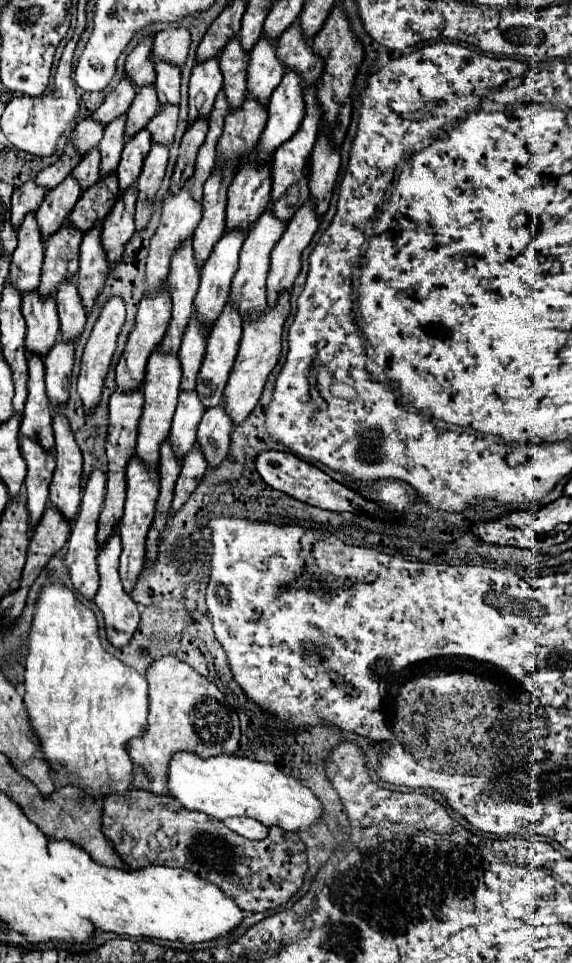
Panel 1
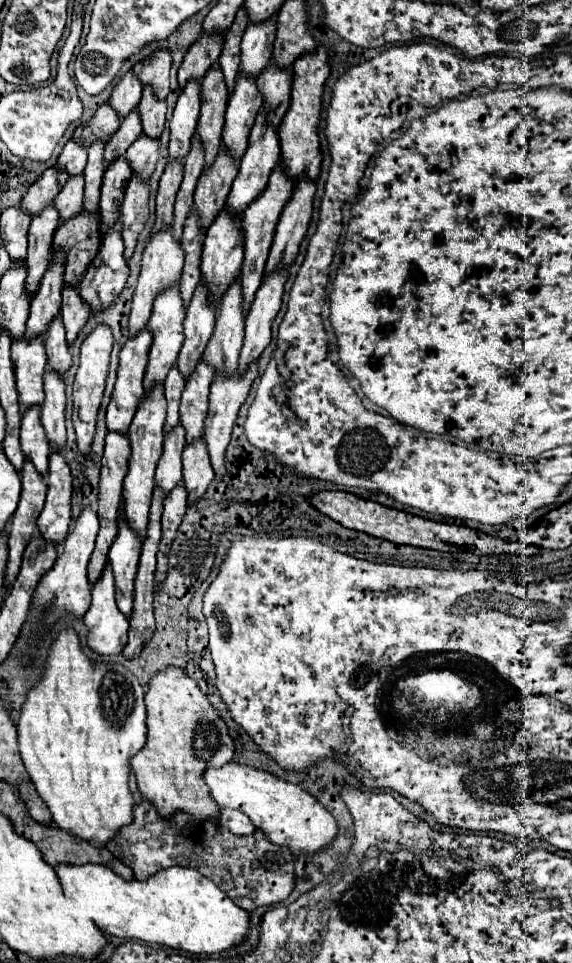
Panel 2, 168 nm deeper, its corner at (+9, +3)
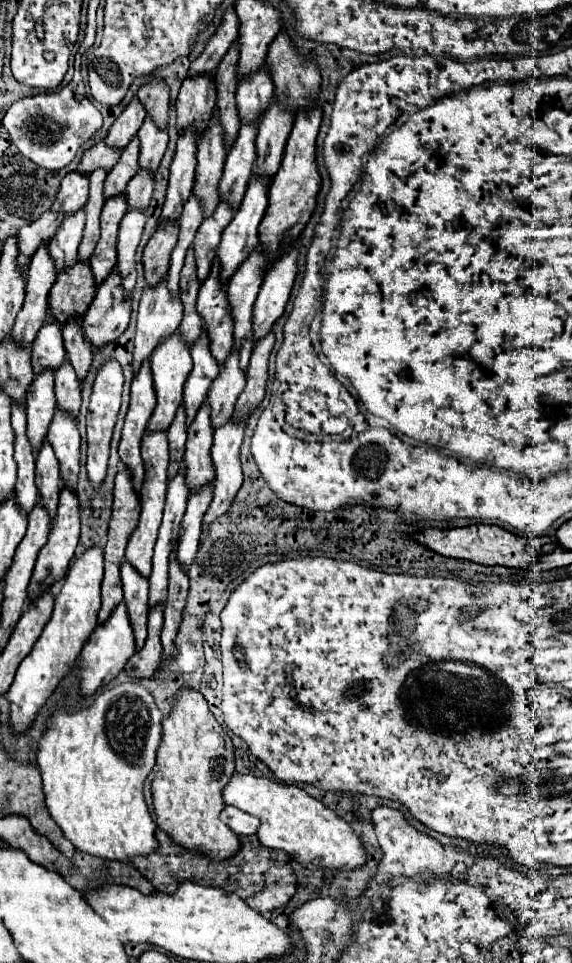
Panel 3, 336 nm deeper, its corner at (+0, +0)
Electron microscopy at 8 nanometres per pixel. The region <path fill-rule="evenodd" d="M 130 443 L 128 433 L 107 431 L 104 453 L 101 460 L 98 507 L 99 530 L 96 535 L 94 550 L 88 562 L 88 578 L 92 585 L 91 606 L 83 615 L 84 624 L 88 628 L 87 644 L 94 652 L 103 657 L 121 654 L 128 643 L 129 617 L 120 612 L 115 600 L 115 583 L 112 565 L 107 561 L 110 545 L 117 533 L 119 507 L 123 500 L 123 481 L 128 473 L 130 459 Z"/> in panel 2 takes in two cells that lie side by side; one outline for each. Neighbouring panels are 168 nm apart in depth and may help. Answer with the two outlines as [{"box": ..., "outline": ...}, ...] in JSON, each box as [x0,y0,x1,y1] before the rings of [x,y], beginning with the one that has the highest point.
[{"box":[87,431,130,585],"outline":[[[107,431],[105,437],[104,453],[101,460],[98,507],[96,509],[99,519],[99,530],[96,535],[94,550],[88,562],[87,571],[91,585],[101,576],[101,571],[107,561],[107,554],[110,545],[114,542],[117,533],[117,519],[119,516],[119,507],[123,500],[123,481],[128,473],[128,461],[130,459],[130,443],[128,433]]]},{"box":[83,563,129,657],"outline":[[[106,563],[101,576],[92,585],[91,606],[83,615],[84,624],[88,628],[87,644],[94,652],[103,657],[121,654],[128,643],[129,617],[120,612],[115,600],[115,583],[112,565]]]}]

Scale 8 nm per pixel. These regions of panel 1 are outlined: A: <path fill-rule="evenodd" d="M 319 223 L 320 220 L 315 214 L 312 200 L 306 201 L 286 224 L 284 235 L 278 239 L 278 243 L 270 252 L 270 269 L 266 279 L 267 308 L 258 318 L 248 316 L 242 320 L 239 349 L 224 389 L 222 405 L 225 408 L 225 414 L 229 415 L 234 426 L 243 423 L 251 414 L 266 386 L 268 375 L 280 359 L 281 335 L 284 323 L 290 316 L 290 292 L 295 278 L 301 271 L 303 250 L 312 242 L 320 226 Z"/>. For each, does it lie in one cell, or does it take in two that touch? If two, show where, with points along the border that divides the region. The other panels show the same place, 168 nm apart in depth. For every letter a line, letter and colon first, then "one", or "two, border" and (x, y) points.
A: two, border (289, 292), (285, 291), (277, 299), (275, 306), (267, 307)

